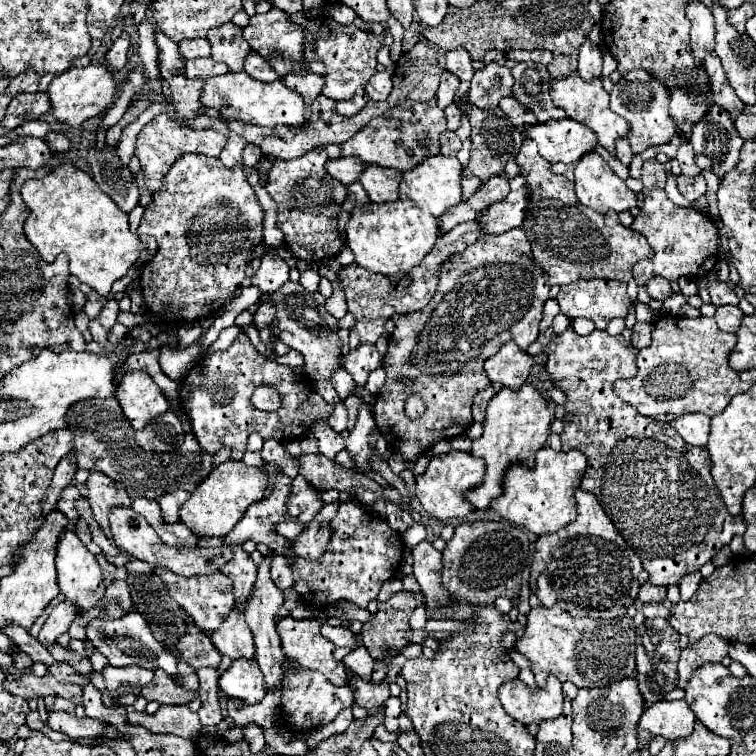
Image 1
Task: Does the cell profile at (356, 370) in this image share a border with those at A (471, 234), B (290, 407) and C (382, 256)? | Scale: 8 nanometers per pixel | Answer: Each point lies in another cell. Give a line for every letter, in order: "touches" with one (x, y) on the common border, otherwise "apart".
A: touches (368, 342)
B: apart
C: apart

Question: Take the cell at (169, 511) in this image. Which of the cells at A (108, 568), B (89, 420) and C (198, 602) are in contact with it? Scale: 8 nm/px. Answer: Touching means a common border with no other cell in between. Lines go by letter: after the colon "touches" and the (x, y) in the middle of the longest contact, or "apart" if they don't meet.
A: apart
B: touches (173, 490)
C: apart

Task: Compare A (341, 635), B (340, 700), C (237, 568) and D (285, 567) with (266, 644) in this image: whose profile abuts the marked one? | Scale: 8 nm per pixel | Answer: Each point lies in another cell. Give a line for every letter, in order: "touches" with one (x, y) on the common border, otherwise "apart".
A: apart
B: touches (282, 675)
C: touches (256, 576)
D: touches (270, 575)

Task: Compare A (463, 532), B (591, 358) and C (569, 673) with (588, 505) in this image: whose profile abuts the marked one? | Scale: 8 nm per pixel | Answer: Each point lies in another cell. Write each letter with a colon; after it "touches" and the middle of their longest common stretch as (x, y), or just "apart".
A: touches (532, 556)
B: touches (614, 525)
C: touches (580, 615)

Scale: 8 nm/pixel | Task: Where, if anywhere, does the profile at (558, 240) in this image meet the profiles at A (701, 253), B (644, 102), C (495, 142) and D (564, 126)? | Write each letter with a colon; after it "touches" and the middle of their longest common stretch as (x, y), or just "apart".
A: touches (648, 244)
B: apart
C: touches (518, 149)
D: touches (537, 149)

